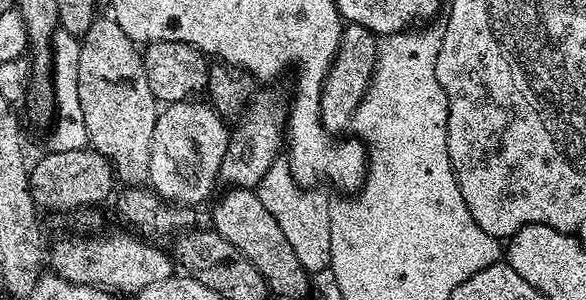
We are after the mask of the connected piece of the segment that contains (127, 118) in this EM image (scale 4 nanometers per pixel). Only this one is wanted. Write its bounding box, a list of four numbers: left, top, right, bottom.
[78,17,160,185]

